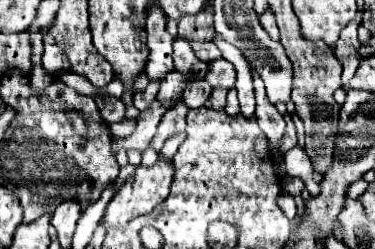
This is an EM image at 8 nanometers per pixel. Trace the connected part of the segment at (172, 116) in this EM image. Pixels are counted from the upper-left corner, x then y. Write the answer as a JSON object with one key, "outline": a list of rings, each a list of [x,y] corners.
{"outline":[[[177,102],[175,108],[171,108],[171,110],[163,116],[163,120],[161,120],[159,128],[157,128],[157,134],[155,134],[153,140],[151,140],[151,146],[153,146],[157,152],[163,148],[165,140],[167,140],[171,134],[185,130],[185,116],[187,116],[187,112],[189,112],[189,108],[187,108],[183,102]]]}

